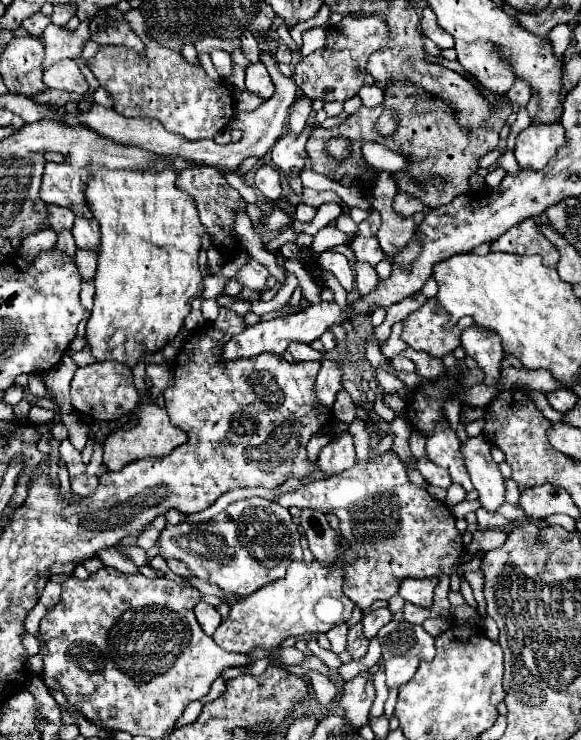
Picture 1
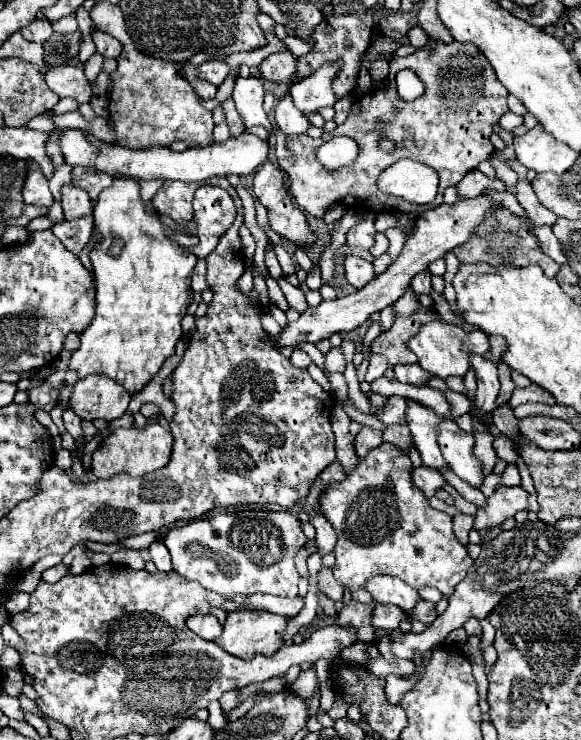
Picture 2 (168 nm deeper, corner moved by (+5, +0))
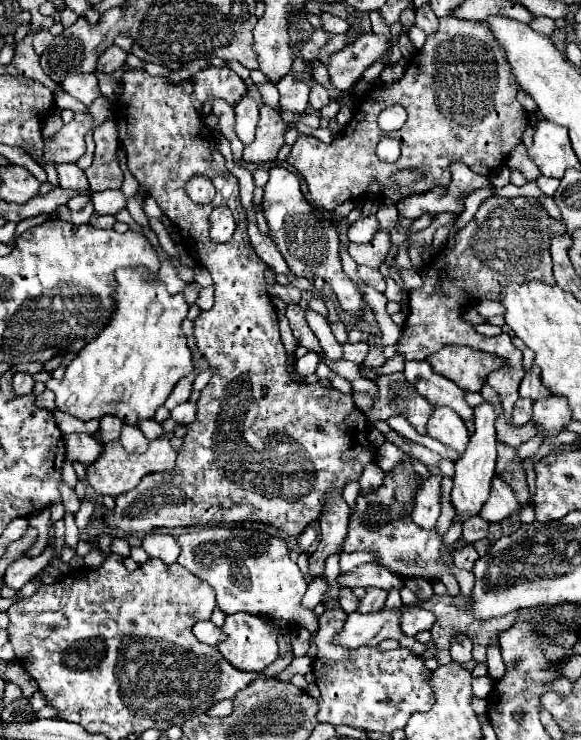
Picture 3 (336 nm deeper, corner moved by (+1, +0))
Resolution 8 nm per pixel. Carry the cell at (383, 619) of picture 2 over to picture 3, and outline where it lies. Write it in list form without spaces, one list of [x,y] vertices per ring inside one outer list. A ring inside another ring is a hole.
[[[413,607],[413,609],[405,611],[403,621],[401,621],[401,629],[405,635],[413,637],[421,631],[429,631],[435,625],[435,621],[437,621],[437,617],[431,611],[421,609],[421,607]]]

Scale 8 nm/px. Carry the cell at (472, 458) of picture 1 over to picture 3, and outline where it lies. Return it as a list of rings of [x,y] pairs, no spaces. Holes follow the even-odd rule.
[[[435,407],[427,421],[427,435],[455,449],[459,455],[469,443],[469,435],[463,419],[451,407]]]

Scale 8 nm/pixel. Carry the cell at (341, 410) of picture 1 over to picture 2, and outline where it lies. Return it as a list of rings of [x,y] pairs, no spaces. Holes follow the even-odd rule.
[[[361,429],[355,437],[355,451],[357,451],[357,457],[365,457],[365,453],[369,453],[369,449],[377,447],[381,443],[381,433],[379,429]]]

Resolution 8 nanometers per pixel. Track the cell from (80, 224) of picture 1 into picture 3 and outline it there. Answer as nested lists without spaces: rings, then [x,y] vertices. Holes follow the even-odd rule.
[[[61,163],[57,165],[59,171],[59,185],[65,189],[87,189],[87,177],[83,169],[79,169],[75,163]]]

